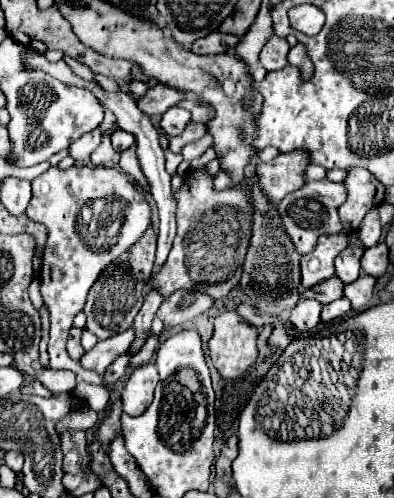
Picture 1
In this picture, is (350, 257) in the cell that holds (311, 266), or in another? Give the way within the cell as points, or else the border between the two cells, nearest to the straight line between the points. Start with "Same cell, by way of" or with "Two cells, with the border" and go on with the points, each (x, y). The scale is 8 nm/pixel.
Two cells, with the border (335, 274), (336, 257), (342, 251), (344, 251), (344, 249), (346, 249), (346, 247), (348, 247), (349, 245)

